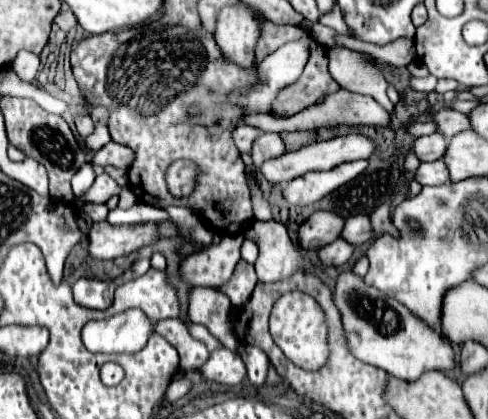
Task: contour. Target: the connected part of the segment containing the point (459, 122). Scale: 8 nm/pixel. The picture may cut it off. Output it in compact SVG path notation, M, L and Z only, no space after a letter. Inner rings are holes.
M441 109L433 115L433 121L437 125L437 133L443 135L445 139L451 139L453 135L469 129L469 119L465 113L451 111L451 109Z

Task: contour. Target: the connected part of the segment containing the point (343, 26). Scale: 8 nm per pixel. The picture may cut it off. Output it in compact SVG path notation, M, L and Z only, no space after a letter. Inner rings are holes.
M337 5L333 7L333 11L331 11L331 13L321 15L319 23L327 25L327 27L333 27L333 29L341 35L354 36L354 31L347 27L347 23L345 23L345 19L343 19L343 15L341 15L341 11L339 11L339 7L337 7Z

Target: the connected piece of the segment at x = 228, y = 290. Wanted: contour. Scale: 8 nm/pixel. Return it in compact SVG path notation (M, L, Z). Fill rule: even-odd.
M239 261L231 279L225 285L221 285L217 291L225 293L233 305L241 305L251 297L255 285L257 285L257 275L253 265L249 265L247 261Z

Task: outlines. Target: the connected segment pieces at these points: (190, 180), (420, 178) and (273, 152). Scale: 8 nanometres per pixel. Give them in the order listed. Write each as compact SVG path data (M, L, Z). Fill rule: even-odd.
M179 159L175 163L169 165L169 169L165 171L165 181L167 181L167 189L173 197L189 197L197 185L197 177L199 177L199 167L193 161L187 159Z
M433 161L433 163L421 163L415 171L413 177L419 185L443 185L449 181L449 175L445 173L443 161Z
M263 133L263 135L253 143L251 157L253 157L255 167L259 169L259 165L263 165L263 163L269 161L269 159L281 157L283 153L285 153L285 145L283 145L279 133Z

